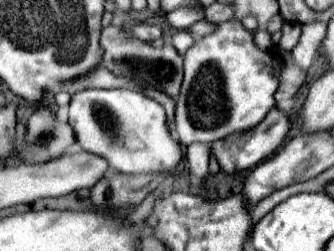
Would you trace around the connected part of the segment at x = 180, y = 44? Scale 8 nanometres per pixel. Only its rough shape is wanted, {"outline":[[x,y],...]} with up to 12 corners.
{"outline":[[176,32],[172,40],[180,54],[194,42],[188,32]]}

